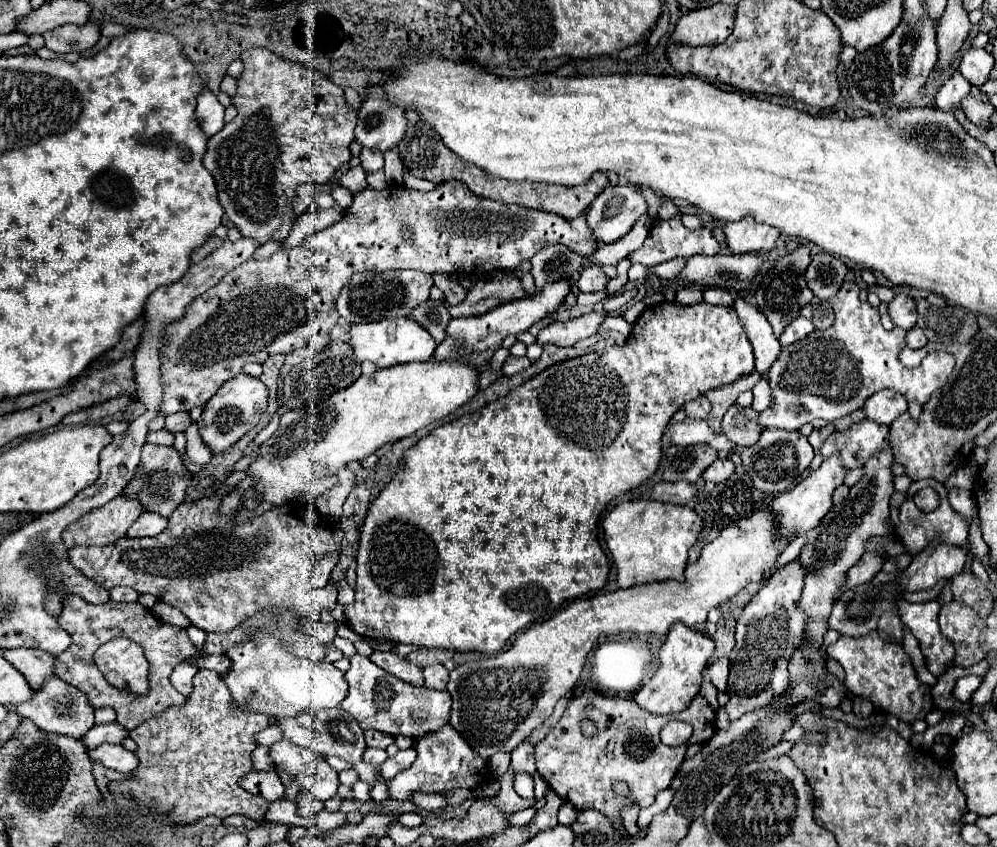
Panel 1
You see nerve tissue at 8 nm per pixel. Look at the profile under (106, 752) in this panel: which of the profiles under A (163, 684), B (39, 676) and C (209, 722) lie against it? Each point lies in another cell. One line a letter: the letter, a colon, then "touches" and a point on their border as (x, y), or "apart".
A: apart
B: apart
C: touches (138, 762)

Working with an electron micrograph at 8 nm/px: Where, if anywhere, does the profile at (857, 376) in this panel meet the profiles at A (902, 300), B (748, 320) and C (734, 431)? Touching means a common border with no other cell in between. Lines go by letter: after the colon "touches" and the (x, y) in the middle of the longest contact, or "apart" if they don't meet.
A: touches (901, 328)
B: touches (774, 361)
C: touches (758, 421)

